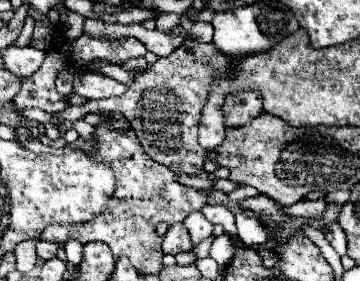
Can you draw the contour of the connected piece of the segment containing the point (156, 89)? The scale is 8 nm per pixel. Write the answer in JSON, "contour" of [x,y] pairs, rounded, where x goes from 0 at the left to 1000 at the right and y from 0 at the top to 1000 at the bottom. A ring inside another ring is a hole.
{"contour":[[[514,139],[486,189],[464,203],[442,203],[419,238],[408,238],[403,260],[381,274],[358,302],[358,317],[331,345],[297,345],[275,359],[253,352],[231,381],[192,374],[164,402],[131,402],[97,384],[50,388],[50,402],[58,416],[97,423],[103,438],[125,445],[136,495],[158,495],[164,459],[153,445],[153,423],[203,438],[214,423],[231,423],[242,402],[325,395],[369,445],[397,530],[408,537],[408,552],[419,552],[419,566],[475,594],[486,616],[558,623],[569,573],[581,566],[575,552],[581,537],[569,537],[553,516],[558,388],[575,367],[586,302],[619,274],[653,274],[653,267],[658,246],[636,224],[636,210],[619,210],[619,196],[597,181],[592,153],[553,153],[542,139]]]}

